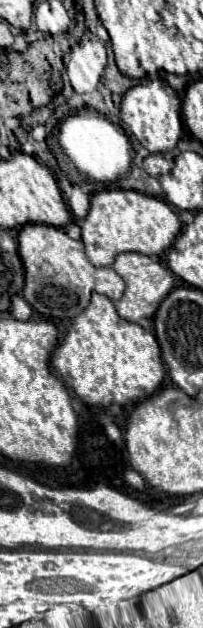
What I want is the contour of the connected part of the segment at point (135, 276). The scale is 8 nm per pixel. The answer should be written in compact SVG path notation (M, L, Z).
M122 253L116 257L114 261L114 271L124 279L126 283L126 291L122 295L122 299L116 301L116 311L120 317L124 317L126 321L138 321L142 317L152 317L158 309L158 305L162 303L162 299L172 291L174 287L174 277L172 271L166 269L164 265L152 261L150 257L142 255L142 253Z

